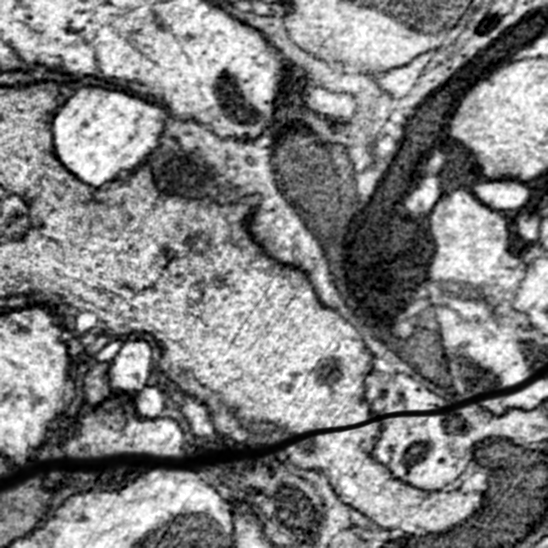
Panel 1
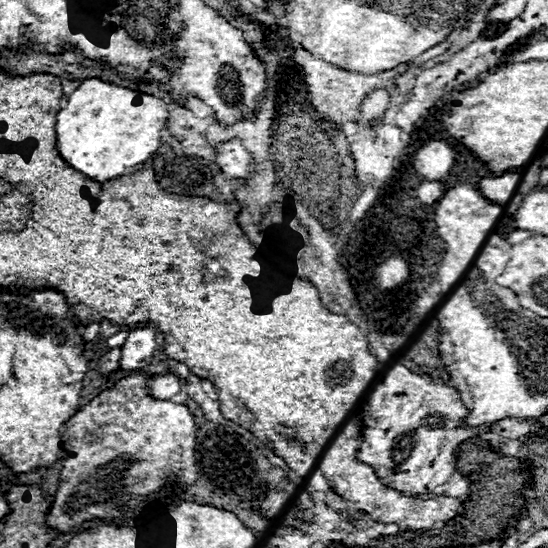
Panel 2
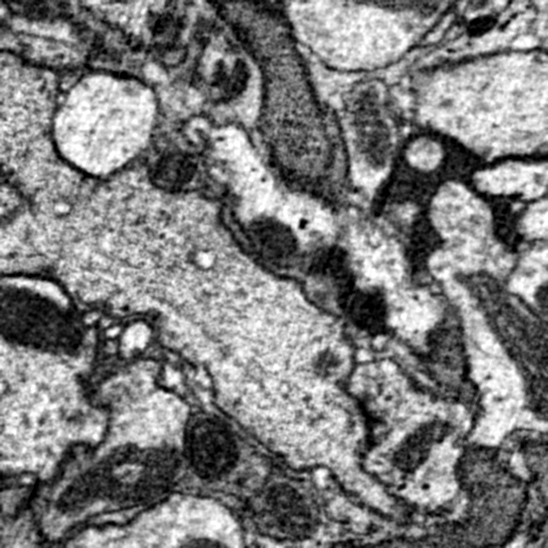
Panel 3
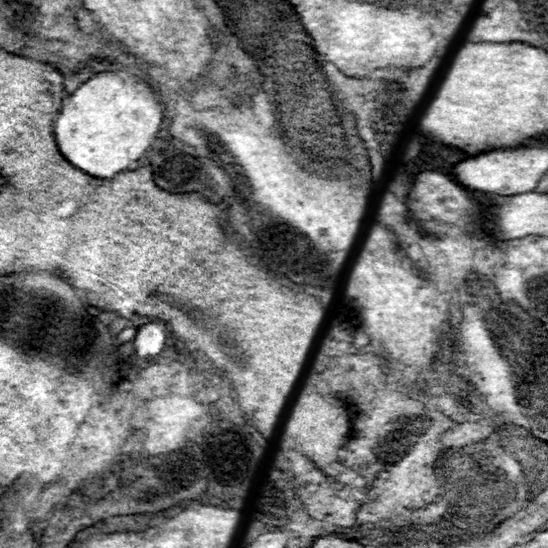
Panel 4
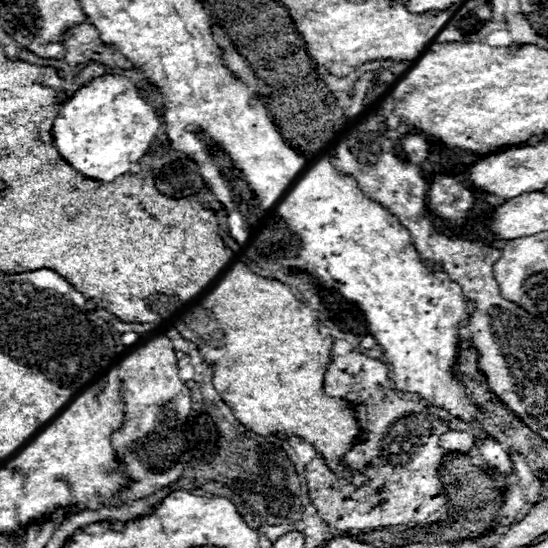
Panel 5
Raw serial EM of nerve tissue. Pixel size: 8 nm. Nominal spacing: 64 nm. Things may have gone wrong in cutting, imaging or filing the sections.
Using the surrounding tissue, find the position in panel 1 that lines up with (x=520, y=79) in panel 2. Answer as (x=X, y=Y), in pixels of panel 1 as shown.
(x=510, y=77)

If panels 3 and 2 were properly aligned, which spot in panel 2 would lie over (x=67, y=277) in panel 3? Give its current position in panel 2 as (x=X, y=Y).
(x=73, y=281)

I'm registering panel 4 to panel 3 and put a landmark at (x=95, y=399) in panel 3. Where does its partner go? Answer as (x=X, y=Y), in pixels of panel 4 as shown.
(x=106, y=404)

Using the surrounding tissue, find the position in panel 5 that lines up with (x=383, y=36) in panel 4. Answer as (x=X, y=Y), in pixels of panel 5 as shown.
(x=373, y=38)

